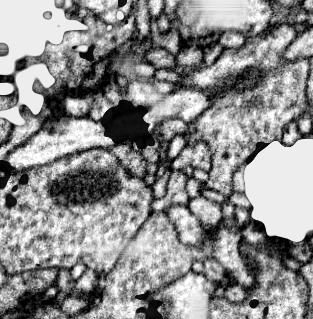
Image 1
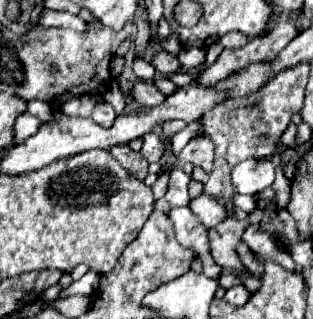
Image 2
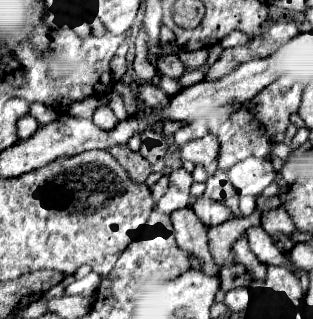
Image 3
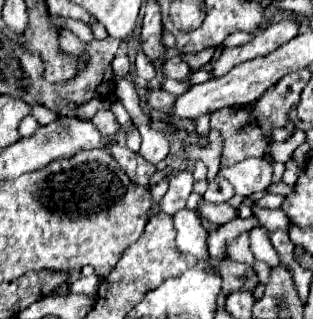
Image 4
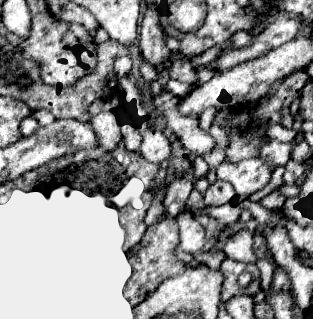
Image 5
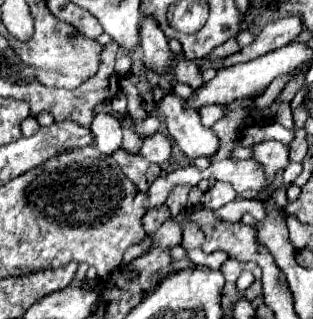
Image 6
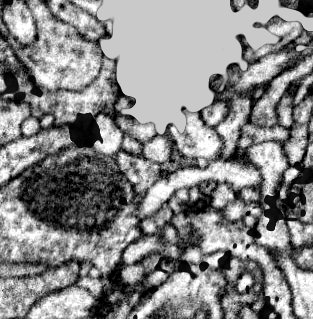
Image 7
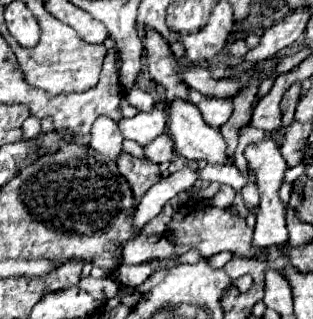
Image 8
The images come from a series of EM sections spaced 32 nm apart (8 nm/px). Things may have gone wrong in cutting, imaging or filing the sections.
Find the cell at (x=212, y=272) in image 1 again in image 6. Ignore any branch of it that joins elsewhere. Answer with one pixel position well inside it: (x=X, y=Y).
(x=192, y=238)

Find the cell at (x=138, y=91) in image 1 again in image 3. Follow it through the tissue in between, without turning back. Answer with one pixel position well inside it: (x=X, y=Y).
(x=153, y=97)

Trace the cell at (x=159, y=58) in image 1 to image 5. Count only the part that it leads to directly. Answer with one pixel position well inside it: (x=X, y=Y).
(x=182, y=70)

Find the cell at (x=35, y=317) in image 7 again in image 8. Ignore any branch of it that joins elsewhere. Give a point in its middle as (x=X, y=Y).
(x=70, y=304)

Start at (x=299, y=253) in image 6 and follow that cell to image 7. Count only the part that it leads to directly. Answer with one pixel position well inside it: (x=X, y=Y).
(x=308, y=258)

